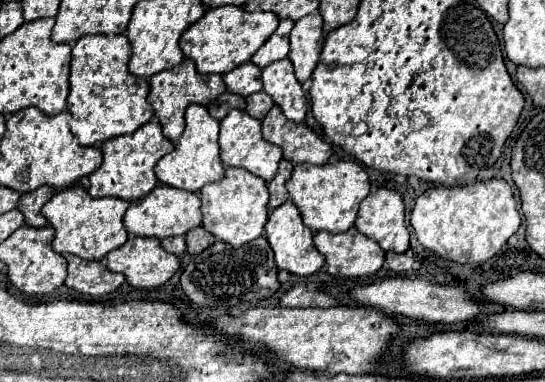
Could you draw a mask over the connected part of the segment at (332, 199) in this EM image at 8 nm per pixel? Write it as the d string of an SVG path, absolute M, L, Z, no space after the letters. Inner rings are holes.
M337 161L325 165L301 163L295 165L291 179L287 181L287 191L291 201L297 205L303 223L313 231L343 233L353 227L359 211L359 203L369 195L369 175L357 161Z

